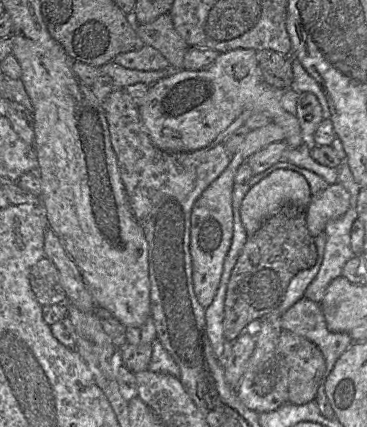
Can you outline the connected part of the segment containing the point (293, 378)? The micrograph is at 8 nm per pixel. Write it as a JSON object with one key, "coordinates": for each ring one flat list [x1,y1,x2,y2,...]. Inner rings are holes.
{"coordinates":[[287,331,282,332,278,347,289,369,288,403,314,401,325,373,321,351,308,339]]}

